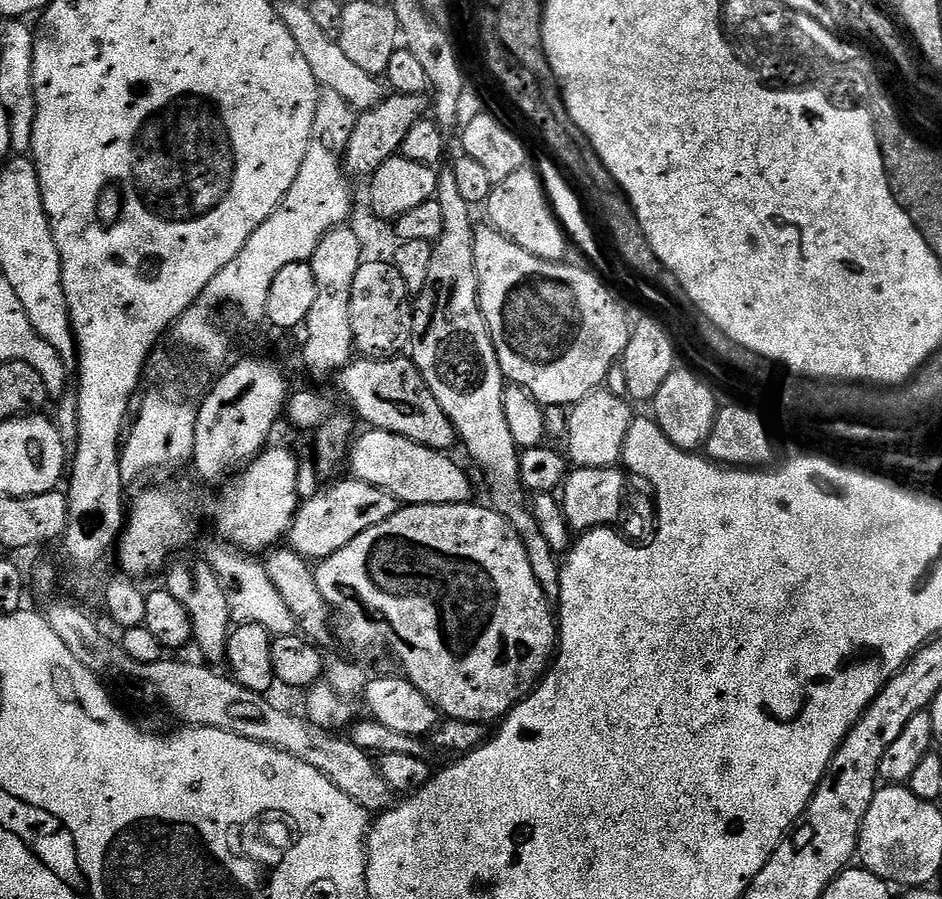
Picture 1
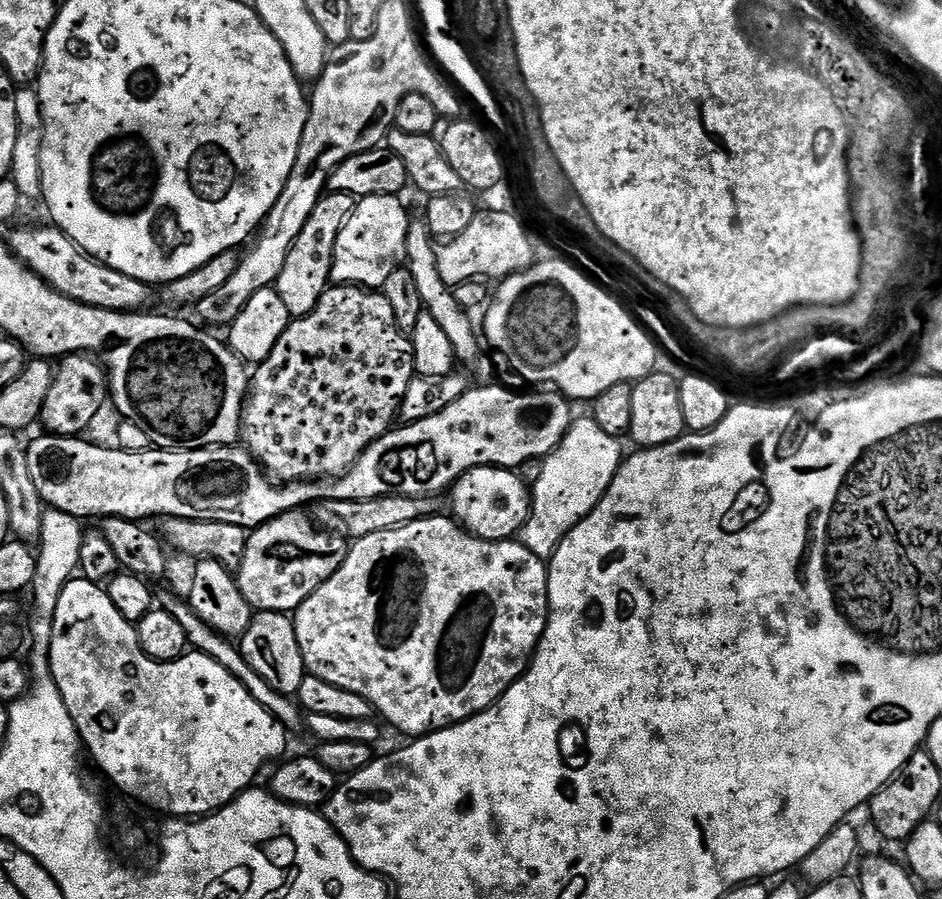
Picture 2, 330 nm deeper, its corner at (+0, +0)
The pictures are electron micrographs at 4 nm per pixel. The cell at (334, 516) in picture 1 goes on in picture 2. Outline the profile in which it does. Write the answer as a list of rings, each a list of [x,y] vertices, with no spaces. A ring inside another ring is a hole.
[[[307,511],[283,512],[261,528],[253,528],[247,533],[245,552],[241,556],[239,571],[234,576],[236,584],[253,609],[292,614],[302,606],[302,602],[306,602],[306,598],[310,598],[310,594],[314,594],[314,590],[318,590],[318,586],[322,586],[322,582],[326,582],[340,569],[348,557],[349,547],[345,537],[317,527]]]

